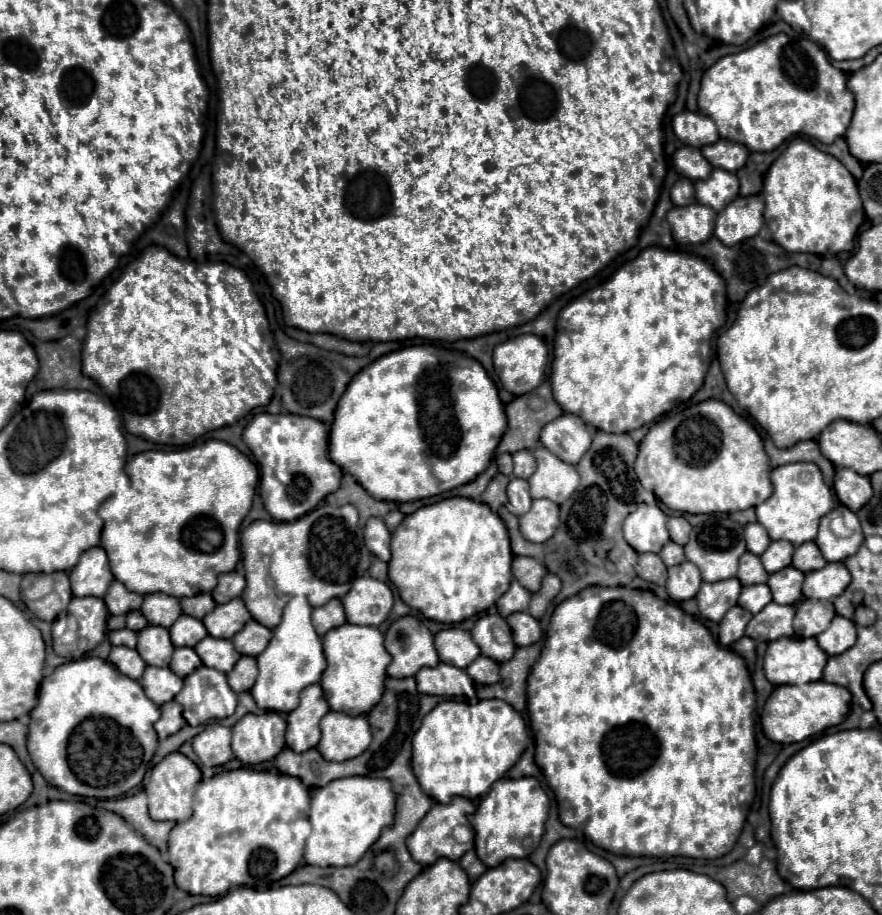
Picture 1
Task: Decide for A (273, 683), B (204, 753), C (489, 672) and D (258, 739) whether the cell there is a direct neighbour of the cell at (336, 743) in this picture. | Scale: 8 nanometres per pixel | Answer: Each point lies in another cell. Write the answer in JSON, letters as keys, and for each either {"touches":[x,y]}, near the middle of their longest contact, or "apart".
{"A":"apart","B":"apart","C":"apart","D":"apart"}

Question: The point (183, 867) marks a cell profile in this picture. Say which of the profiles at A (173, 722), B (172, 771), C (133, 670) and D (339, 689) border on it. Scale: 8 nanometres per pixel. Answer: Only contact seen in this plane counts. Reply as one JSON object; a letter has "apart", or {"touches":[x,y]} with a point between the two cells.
{"A":"apart","B":{"touches":[192,805]},"C":"apart","D":"apart"}

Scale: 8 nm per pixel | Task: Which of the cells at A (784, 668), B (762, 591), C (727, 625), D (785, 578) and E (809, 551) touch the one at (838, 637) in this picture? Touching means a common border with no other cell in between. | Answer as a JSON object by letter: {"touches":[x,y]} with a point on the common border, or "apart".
{"A":{"touches":[820,647]},"B":"apart","C":"apart","D":"apart","E":"apart"}

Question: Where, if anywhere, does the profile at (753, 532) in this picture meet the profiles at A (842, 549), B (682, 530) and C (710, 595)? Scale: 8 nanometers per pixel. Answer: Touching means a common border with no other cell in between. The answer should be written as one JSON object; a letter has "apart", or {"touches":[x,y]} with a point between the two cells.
{"A":"apart","B":"apart","C":"apart"}

